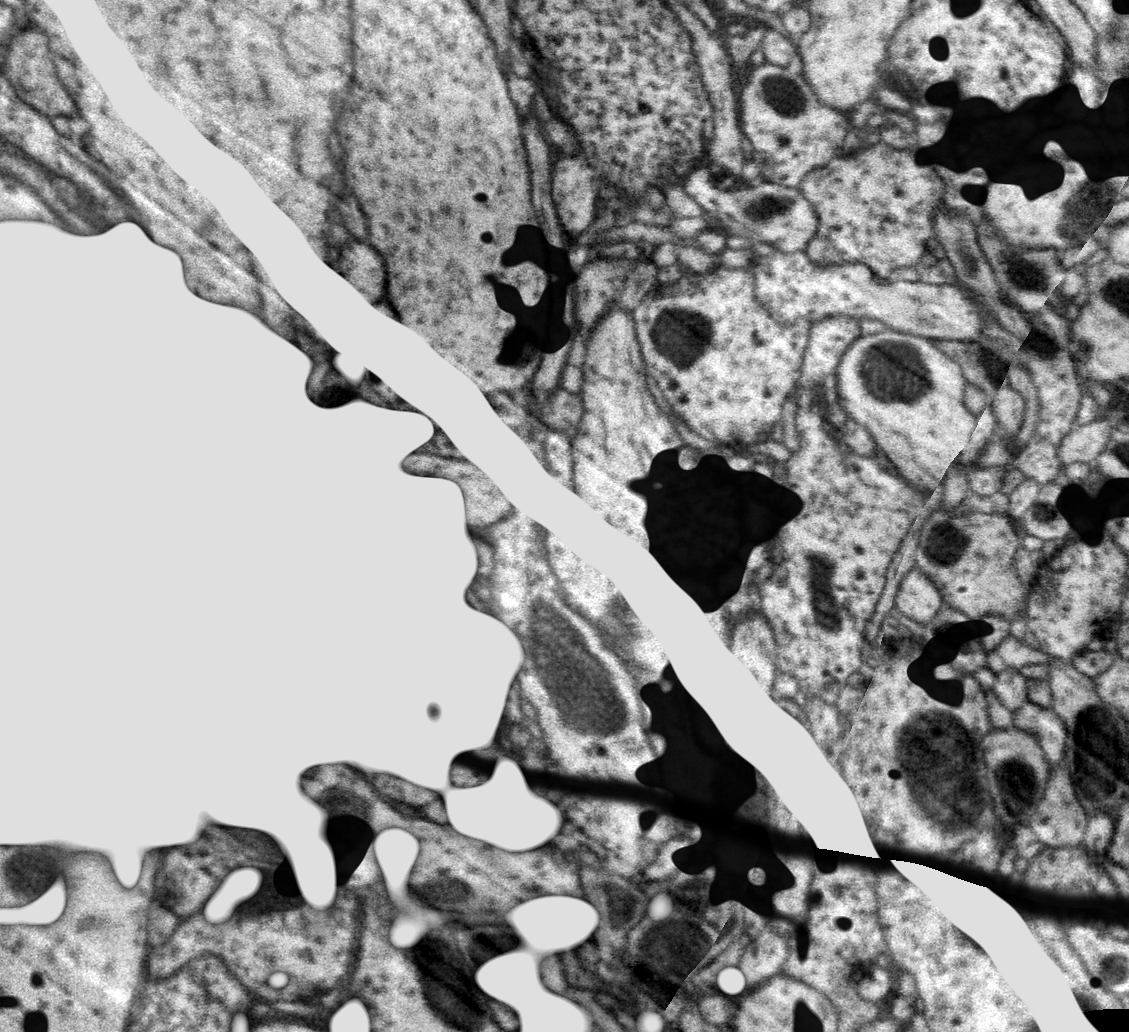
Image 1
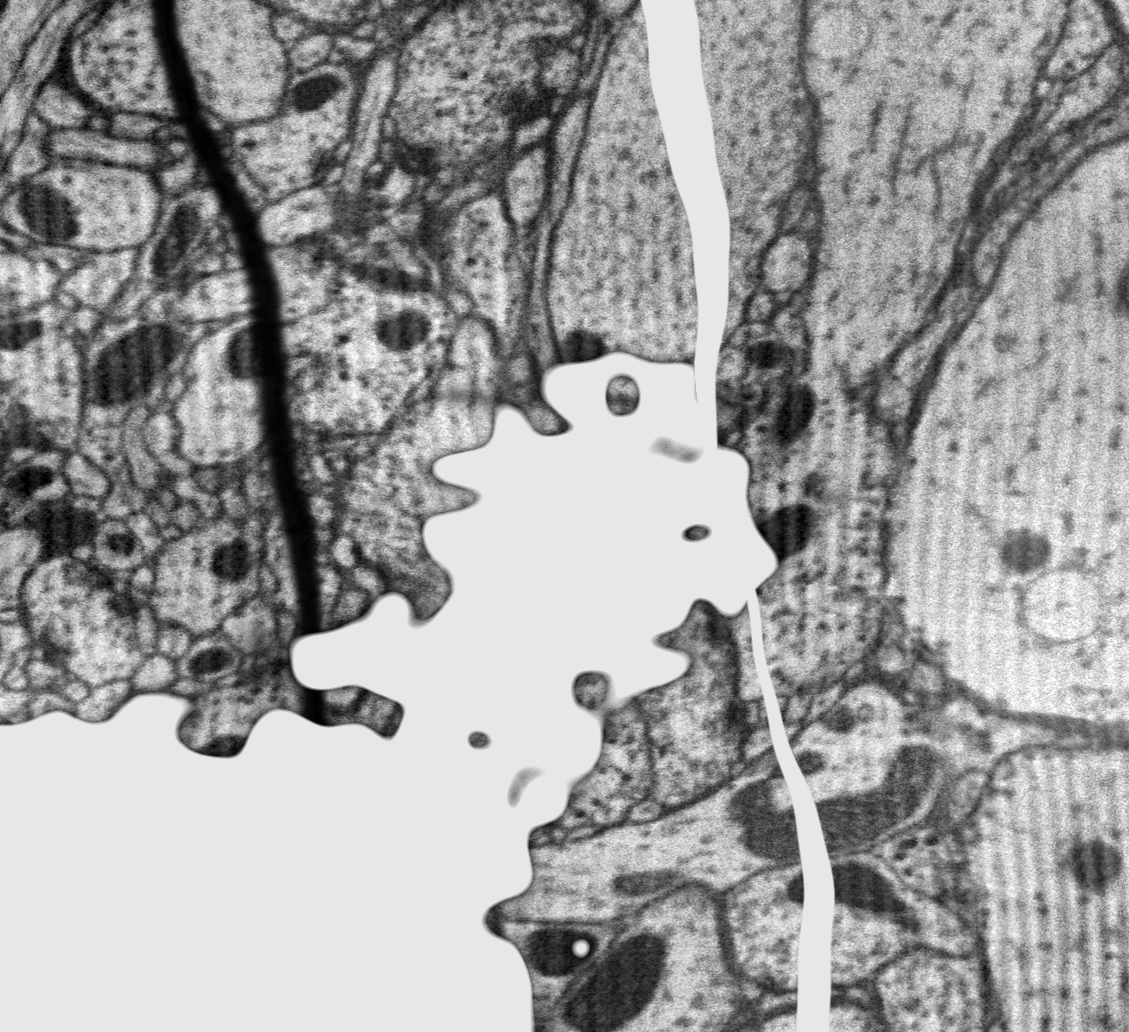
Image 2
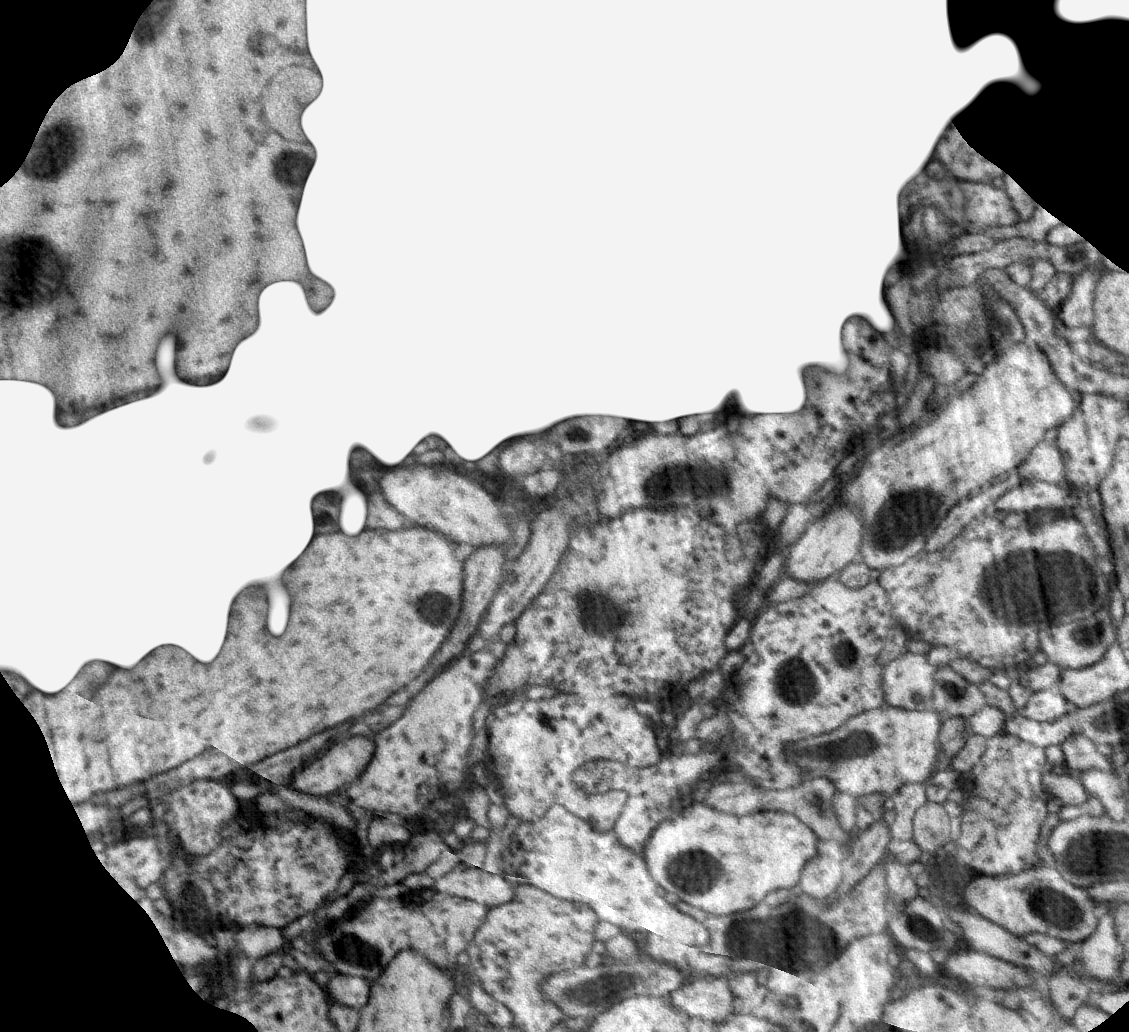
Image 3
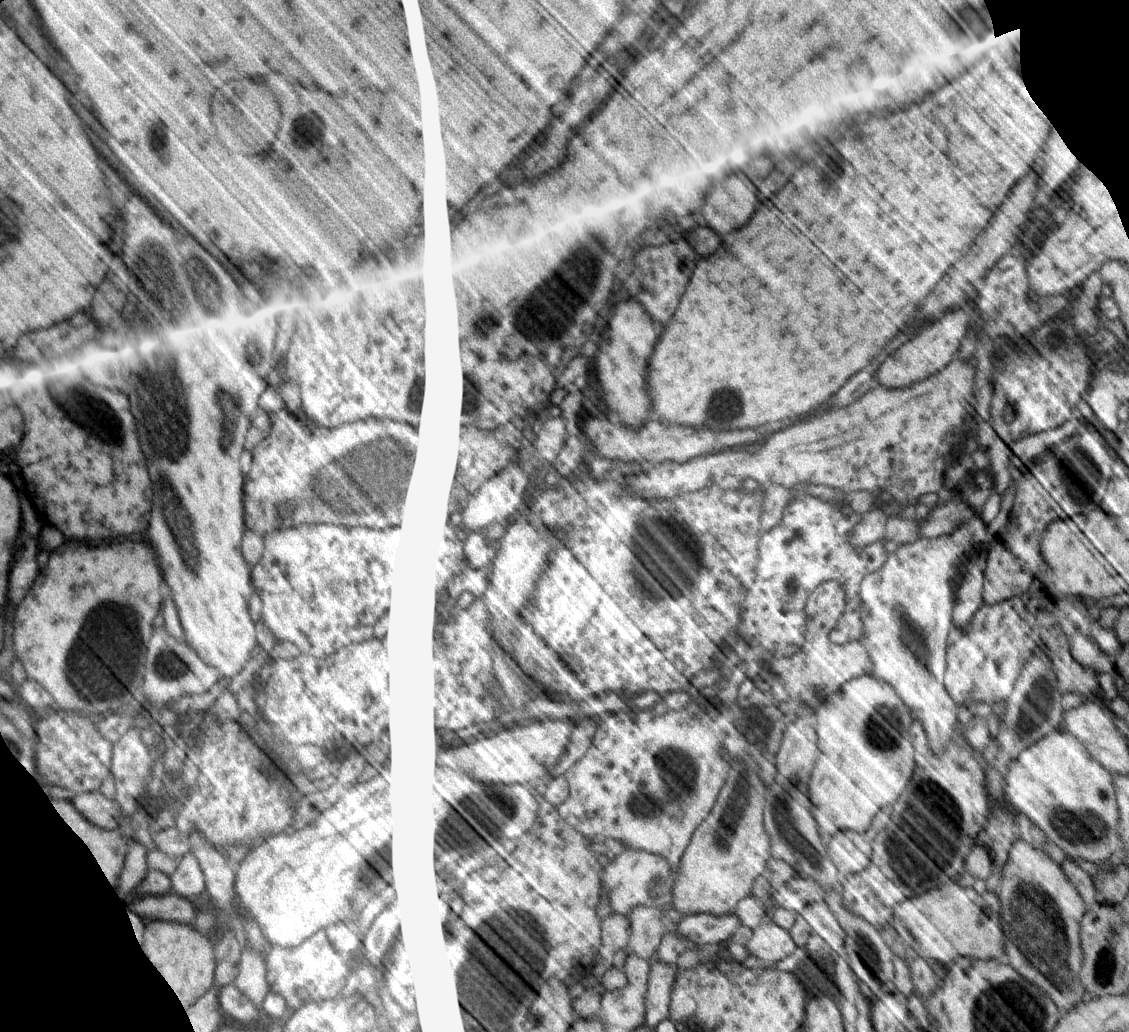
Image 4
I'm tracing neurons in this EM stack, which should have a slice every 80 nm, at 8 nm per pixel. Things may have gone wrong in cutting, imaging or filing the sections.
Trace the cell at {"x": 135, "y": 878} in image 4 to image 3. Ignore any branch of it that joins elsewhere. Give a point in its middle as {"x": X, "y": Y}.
{"x": 1065, "y": 234}

